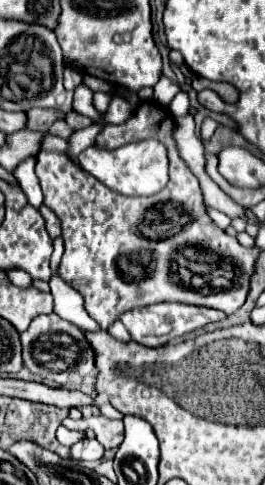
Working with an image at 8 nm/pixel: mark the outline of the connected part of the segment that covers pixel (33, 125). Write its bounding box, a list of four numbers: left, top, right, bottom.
[27,108,65,130]

